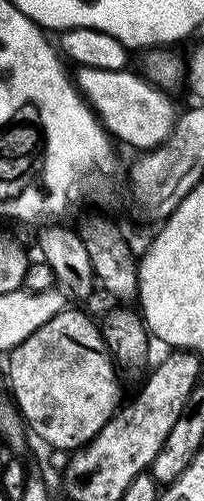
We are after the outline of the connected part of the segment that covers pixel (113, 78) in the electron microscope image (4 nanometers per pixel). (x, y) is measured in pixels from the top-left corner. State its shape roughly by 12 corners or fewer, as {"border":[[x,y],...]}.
{"border":[[78,66],[76,85],[117,141],[145,152],[174,129],[169,97],[129,69]]}

